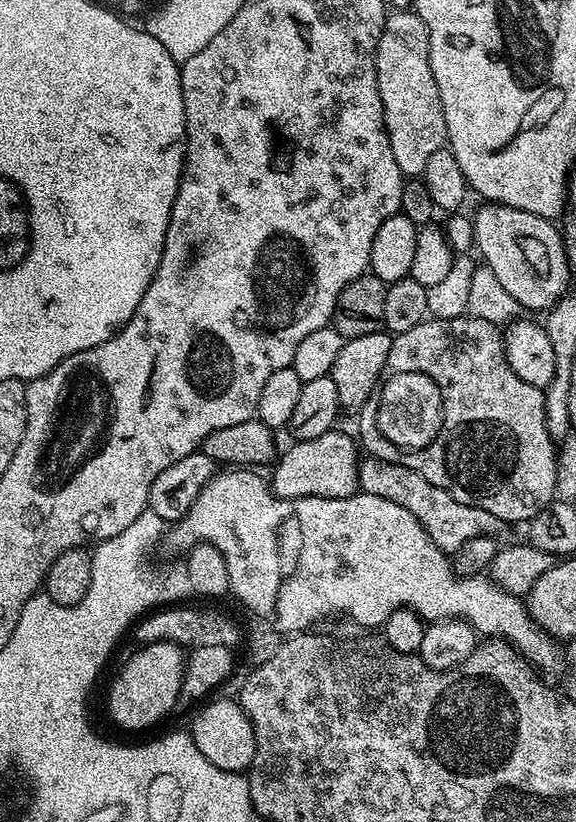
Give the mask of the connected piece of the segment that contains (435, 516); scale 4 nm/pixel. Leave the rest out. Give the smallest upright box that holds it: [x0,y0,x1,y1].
[360,455,506,554]

